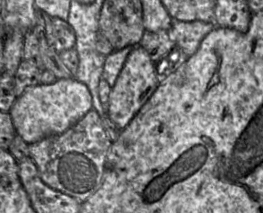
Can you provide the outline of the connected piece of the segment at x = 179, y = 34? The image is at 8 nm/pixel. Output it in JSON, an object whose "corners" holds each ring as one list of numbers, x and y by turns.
{"corners":[[172,19,169,35,174,40,176,46,181,48,189,57,196,53,202,40,215,27,215,24,201,20,187,22]]}

